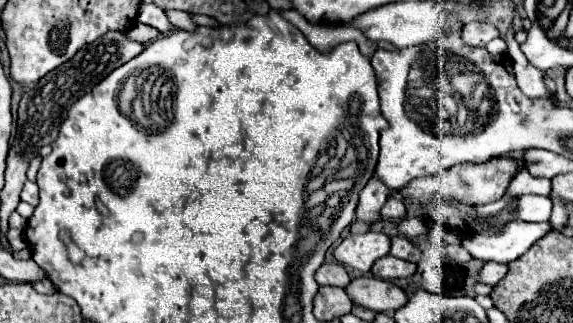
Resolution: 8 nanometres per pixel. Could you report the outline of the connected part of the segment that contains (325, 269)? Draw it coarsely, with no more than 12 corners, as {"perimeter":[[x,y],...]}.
{"perimeter":[[322,264],[316,272],[320,286],[346,288],[350,276],[340,264]]}

